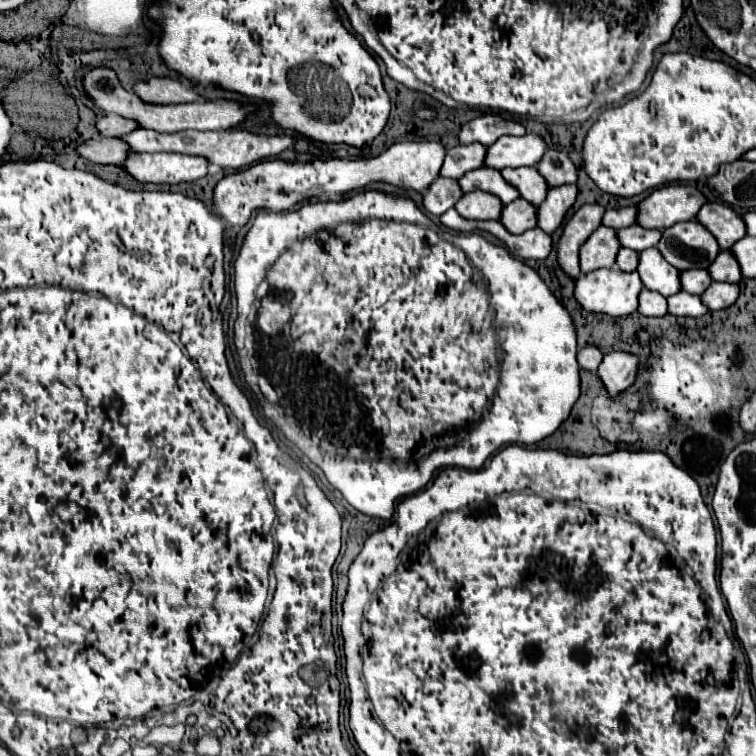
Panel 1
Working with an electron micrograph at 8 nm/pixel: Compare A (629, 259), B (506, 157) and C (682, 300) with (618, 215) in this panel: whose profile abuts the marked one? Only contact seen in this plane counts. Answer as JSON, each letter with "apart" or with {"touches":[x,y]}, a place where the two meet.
{"A":"apart","B":"apart","C":"apart"}

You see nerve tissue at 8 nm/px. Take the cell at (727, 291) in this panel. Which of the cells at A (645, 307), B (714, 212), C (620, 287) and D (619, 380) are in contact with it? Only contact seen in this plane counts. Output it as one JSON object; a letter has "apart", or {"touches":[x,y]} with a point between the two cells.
{"A":"apart","B":"apart","C":"apart","D":"apart"}

